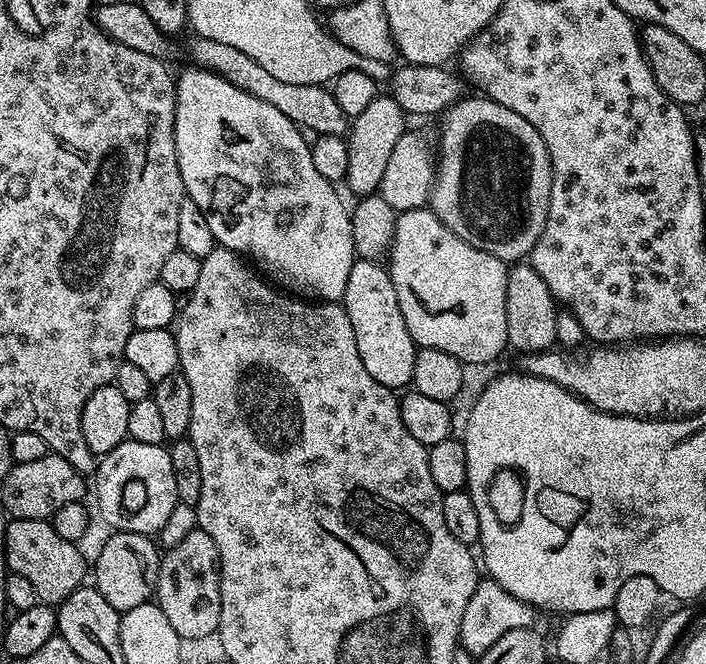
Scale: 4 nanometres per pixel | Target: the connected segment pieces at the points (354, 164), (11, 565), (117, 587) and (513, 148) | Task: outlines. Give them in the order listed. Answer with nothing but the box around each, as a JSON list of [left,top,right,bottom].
[[344,94,406,197],[4,518,90,606],[94,531,161,614],[430,94,552,262]]

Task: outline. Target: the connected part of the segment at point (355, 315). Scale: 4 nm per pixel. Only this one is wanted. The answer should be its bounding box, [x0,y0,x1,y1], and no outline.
[342,258,418,390]

